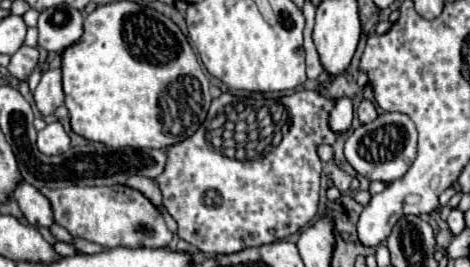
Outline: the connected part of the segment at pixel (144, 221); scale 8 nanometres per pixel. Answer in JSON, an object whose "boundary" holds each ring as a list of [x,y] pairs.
{"boundary":[[[68,186],[68,188],[42,188],[40,190],[52,204],[54,210],[54,220],[56,224],[64,226],[72,236],[84,238],[88,242],[96,242],[106,248],[168,248],[172,240],[172,232],[166,228],[166,222],[158,208],[138,190],[128,188],[128,186]]]}

